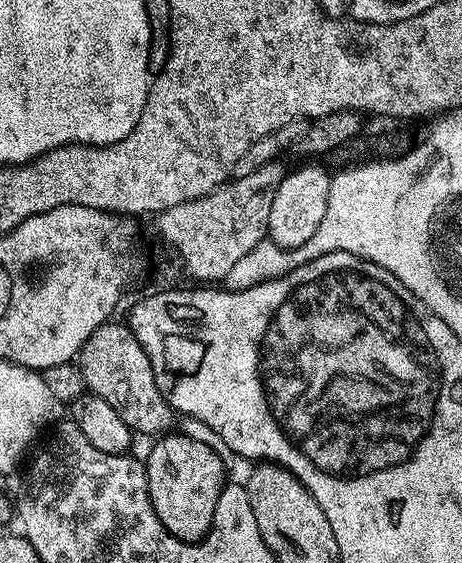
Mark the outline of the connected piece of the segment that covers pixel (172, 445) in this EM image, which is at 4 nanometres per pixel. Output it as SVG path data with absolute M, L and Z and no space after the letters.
M165 433L152 446L144 471L148 477L150 500L158 520L183 542L199 542L212 529L216 505L224 491L224 462L212 446L187 438L184 434Z

